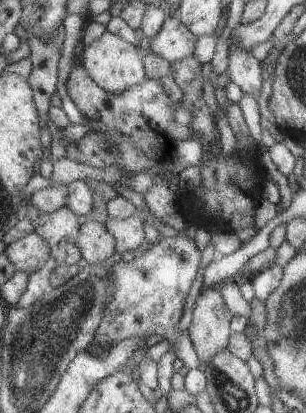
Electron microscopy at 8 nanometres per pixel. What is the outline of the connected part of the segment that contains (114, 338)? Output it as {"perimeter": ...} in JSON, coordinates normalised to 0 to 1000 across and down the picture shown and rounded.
{"perimeter":[[[533,574],[480,608],[448,613],[428,634],[379,634],[359,649],[373,695],[366,719],[340,746],[340,777],[307,818],[314,833],[376,845],[408,821],[480,818],[520,809],[526,823],[556,831],[556,845],[605,889],[657,893],[654,857],[627,826],[618,794],[608,801],[585,799],[618,702],[657,649],[657,625],[663,610],[631,581],[605,574]]]}

